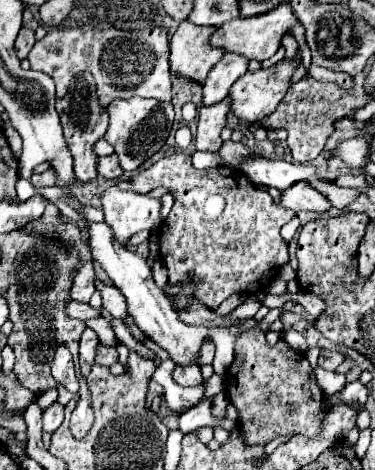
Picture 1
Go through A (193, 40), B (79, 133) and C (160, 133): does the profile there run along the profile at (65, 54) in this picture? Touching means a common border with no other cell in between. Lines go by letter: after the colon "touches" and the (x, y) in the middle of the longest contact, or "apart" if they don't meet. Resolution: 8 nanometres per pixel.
A: touches (169, 57)
B: touches (95, 82)
C: touches (139, 96)

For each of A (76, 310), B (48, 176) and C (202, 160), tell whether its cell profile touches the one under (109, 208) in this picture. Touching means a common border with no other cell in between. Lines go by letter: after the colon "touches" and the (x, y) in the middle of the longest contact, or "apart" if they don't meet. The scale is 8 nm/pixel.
A: apart
B: apart
C: apart

